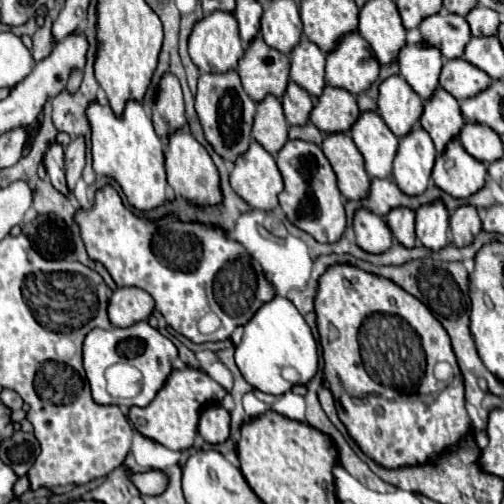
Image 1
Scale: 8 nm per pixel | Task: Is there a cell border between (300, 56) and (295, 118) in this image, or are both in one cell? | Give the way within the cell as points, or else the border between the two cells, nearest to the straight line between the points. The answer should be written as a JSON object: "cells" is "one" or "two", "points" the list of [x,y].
{"cells":"two","points":[[290,80],[295,81],[297,85],[303,87],[303,89],[305,89],[307,93],[310,93],[315,99]]}

